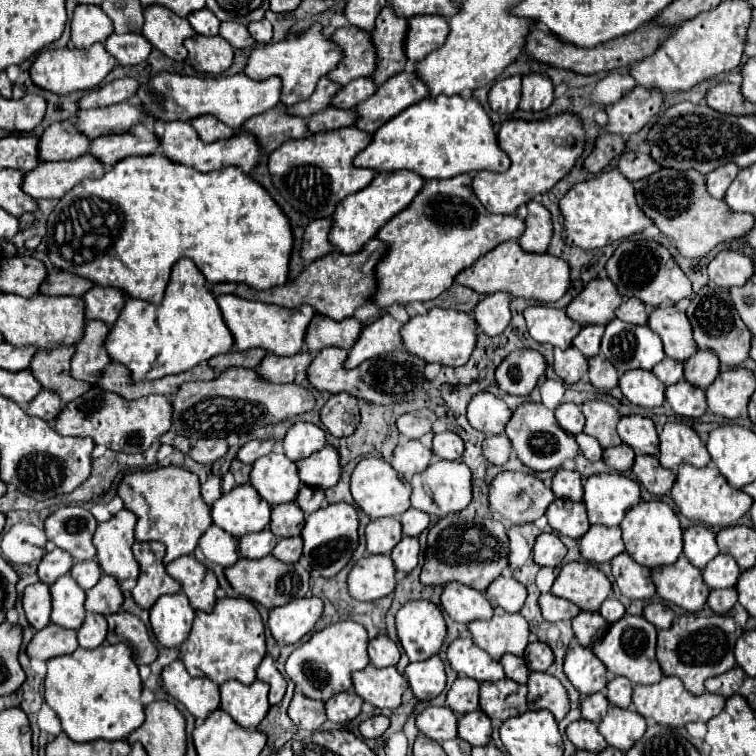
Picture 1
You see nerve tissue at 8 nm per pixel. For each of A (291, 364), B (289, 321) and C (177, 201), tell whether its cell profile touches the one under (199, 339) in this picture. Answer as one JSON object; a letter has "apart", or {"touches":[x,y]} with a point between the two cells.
{"A":"apart","B":{"touches":[225,323]},"C":{"touches":[168,279]}}

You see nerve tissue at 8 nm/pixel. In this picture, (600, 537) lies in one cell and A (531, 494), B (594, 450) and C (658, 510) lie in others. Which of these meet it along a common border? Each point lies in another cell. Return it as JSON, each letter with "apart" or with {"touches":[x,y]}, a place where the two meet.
{"A":"apart","B":"apart","C":{"touches":[621,537]}}

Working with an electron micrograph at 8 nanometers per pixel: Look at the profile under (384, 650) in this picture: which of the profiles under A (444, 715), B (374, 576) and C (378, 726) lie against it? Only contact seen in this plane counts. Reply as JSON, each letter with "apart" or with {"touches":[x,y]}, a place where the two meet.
{"A":"apart","B":"apart","C":"apart"}

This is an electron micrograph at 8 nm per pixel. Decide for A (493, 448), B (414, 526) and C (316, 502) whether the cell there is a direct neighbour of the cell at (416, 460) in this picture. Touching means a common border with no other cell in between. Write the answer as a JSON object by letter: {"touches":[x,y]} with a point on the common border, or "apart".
{"A":"apart","B":"apart","C":"apart"}

